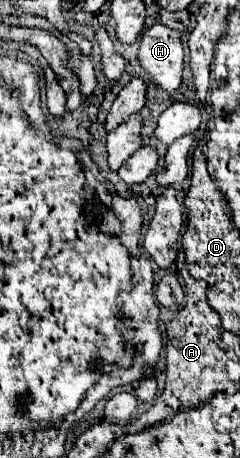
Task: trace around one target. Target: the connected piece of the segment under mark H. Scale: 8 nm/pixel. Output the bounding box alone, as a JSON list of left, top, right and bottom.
[138,25,184,91]

